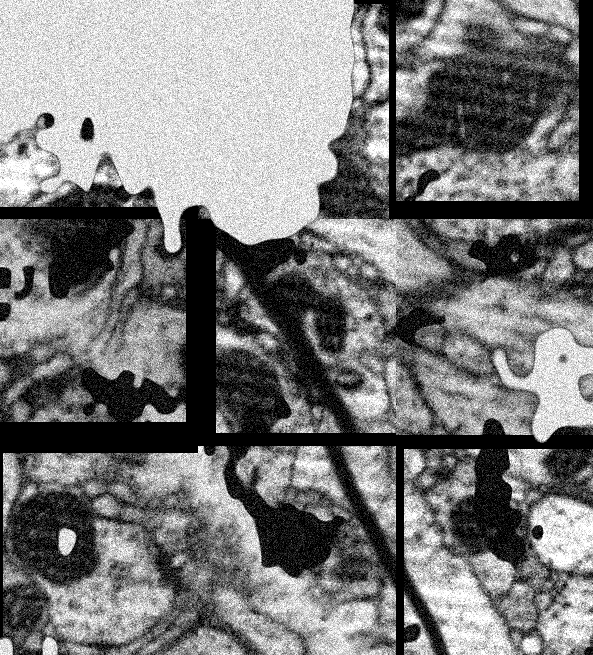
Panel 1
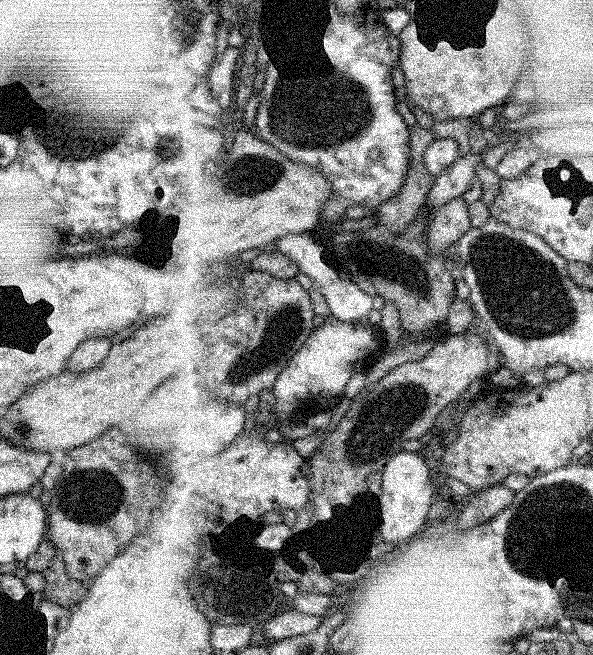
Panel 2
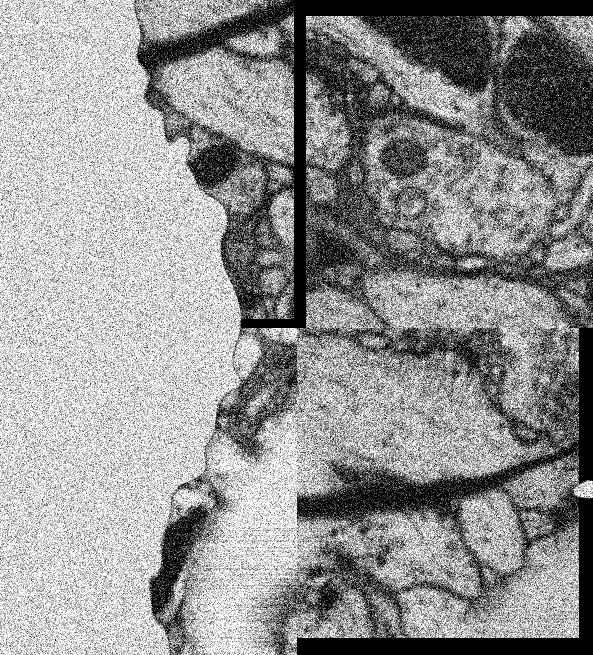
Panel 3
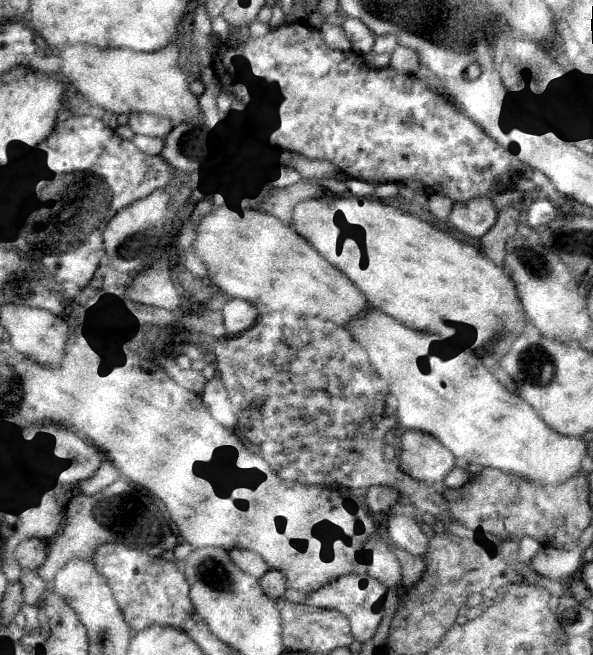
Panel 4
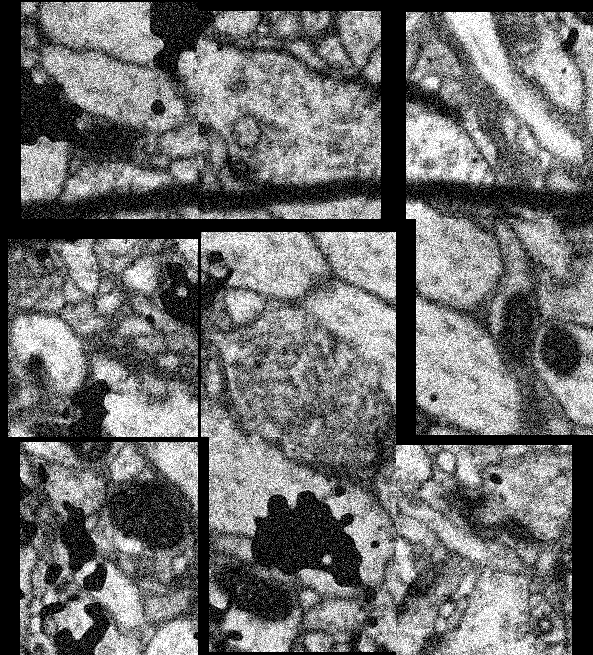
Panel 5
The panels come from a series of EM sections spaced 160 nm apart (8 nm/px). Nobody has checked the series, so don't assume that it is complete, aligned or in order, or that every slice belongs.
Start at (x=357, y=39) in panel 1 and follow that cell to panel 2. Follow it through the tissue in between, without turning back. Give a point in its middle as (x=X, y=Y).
(x=221, y=73)

